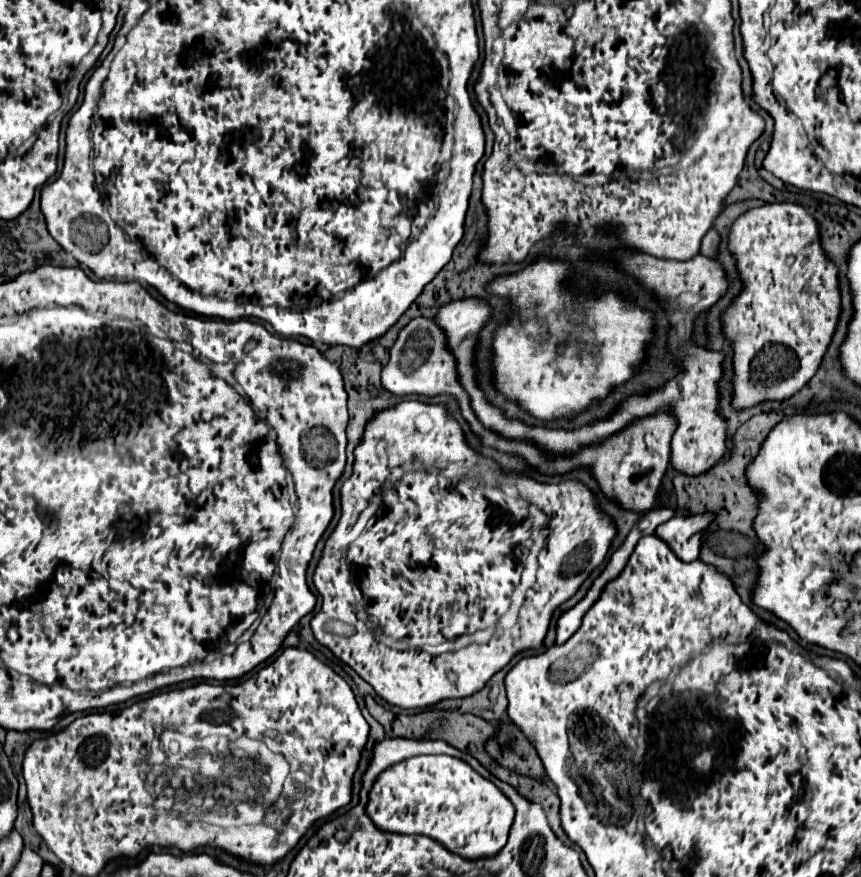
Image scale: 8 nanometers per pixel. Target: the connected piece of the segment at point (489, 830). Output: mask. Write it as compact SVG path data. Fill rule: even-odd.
M413 756L411 760L403 760L379 774L369 794L367 814L379 830L399 834L425 834L441 842L447 850L475 860L481 856L495 856L505 846L515 808L511 800L507 800L507 796L503 796L503 792L491 784L491 780L483 778L467 762L453 756Z

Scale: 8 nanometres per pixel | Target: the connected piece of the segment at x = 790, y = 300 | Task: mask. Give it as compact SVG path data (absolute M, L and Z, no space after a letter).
M763 204L741 214L729 228L729 252L735 260L743 290L721 314L721 328L735 352L731 408L741 412L763 402L787 400L811 380L835 332L841 296L837 288L839 270L821 250L815 218L811 218L799 204Z

